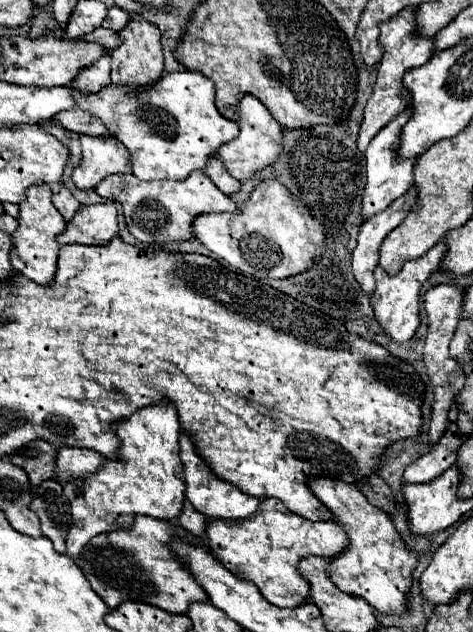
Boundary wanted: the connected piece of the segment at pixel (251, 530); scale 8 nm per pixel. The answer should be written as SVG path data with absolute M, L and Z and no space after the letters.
M262 498L254 518L208 518L206 540L212 554L226 568L246 580L252 580L260 588L262 596L280 608L292 608L308 600L306 580L298 574L298 562L304 556L336 556L348 546L344 530L334 520L306 520L274 498Z

